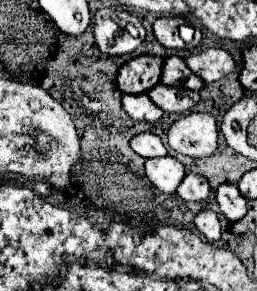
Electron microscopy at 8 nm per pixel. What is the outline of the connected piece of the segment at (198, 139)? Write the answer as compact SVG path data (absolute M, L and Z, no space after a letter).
M190 112L168 130L168 144L186 156L204 158L218 148L218 126L210 114Z

